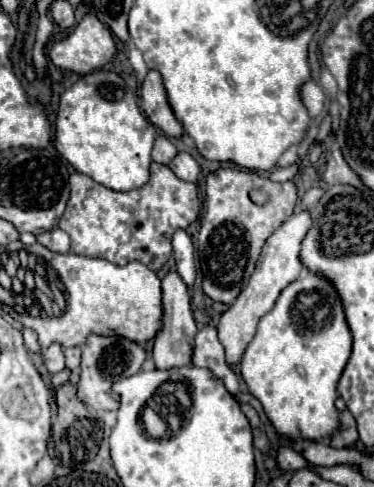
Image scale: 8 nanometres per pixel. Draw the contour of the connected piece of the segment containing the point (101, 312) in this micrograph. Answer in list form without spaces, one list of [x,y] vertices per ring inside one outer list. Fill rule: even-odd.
[[[56,253],[52,259],[52,267],[56,267],[68,291],[66,311],[56,319],[32,319],[32,315],[16,315],[16,319],[24,323],[24,327],[30,327],[38,333],[42,349],[48,349],[50,343],[76,347],[82,345],[90,333],[118,335],[132,339],[134,343],[146,343],[158,335],[160,319],[164,315],[160,277],[140,261],[118,267],[106,259],[92,259],[74,253]]]

